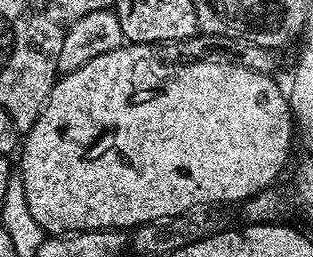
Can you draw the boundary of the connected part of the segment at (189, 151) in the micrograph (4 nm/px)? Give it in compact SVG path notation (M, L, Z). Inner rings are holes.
M123 44L111 52L103 52L103 56L95 56L95 60L87 60L87 64L75 68L75 72L61 74L54 82L53 91L45 101L44 108L39 112L39 120L35 120L19 146L19 175L26 192L27 207L30 208L31 216L35 216L35 224L39 224L39 228L49 236L81 234L85 230L125 230L159 220L159 216L187 212L187 208L195 208L195 204L241 204L252 194L270 189L289 156L289 148L293 144L293 124L295 126L295 115L286 91L275 79L268 74L251 72L251 68L239 68L235 64L185 62L170 68L145 44Z

